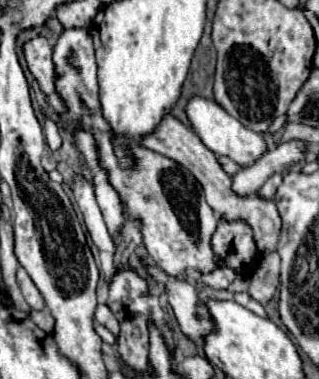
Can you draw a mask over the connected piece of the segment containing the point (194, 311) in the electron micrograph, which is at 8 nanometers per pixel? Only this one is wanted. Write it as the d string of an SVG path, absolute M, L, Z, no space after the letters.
M145 266L145 270L165 286L167 290L167 298L169 304L175 312L175 318L179 322L181 332L191 340L191 342L203 342L215 328L215 322L207 310L207 306L203 304L203 300L199 298L199 292L173 276L167 276L165 272L161 272L161 268L157 266Z

